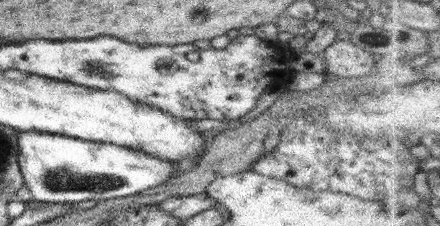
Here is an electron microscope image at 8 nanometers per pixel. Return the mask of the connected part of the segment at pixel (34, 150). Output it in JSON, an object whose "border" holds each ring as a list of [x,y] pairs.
{"border":[[[20,131],[18,145],[17,162],[24,177],[24,183],[28,185],[34,200],[48,204],[73,204],[80,203],[80,201],[90,201],[90,199],[99,202],[106,199],[136,195],[140,191],[146,191],[150,187],[166,183],[166,180],[172,178],[174,171],[176,171],[176,163],[162,160],[146,154],[146,152],[120,147],[112,143],[82,141],[82,139],[44,133],[44,131]]]}

